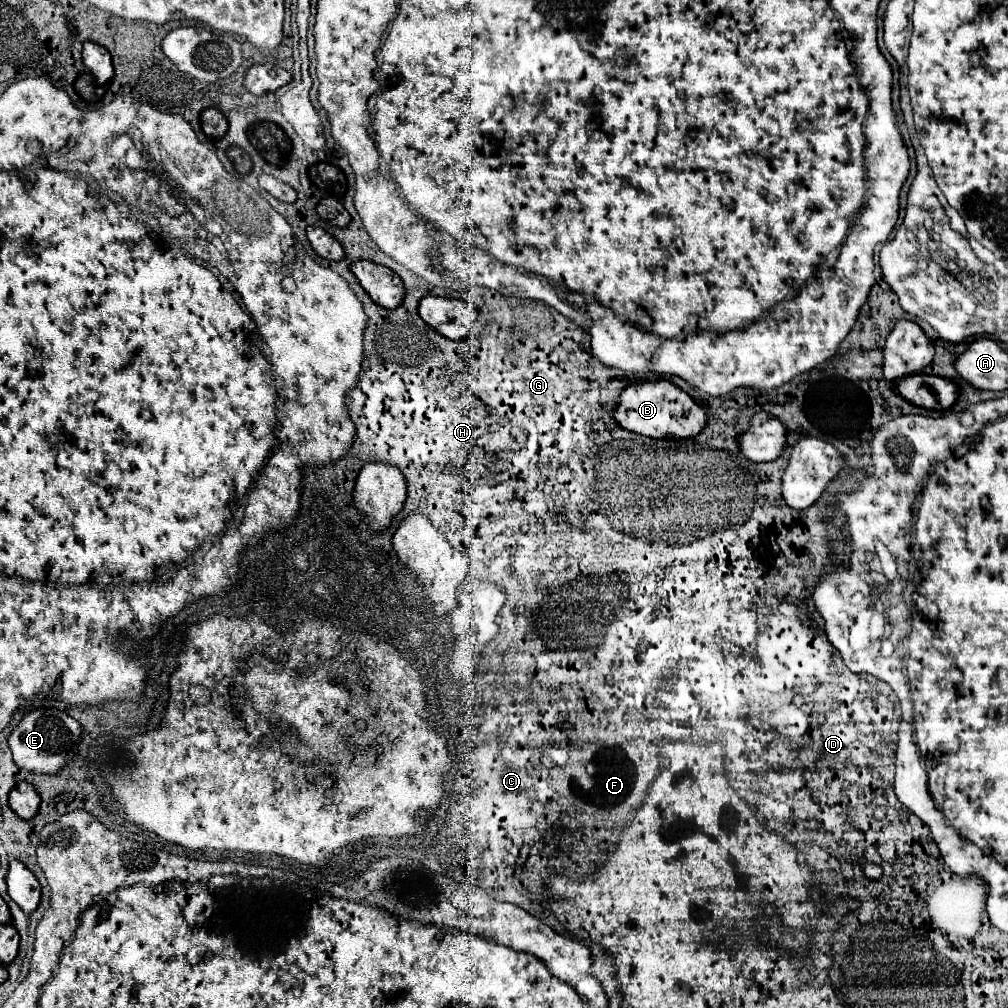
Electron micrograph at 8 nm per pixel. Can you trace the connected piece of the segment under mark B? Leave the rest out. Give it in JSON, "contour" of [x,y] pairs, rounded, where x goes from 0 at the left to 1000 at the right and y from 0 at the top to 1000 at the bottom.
{"contour":[[[661,375],[633,377],[621,383],[615,389],[613,401],[609,405],[609,415],[619,427],[645,435],[687,435],[700,421],[700,411],[696,405],[679,387]]]}

